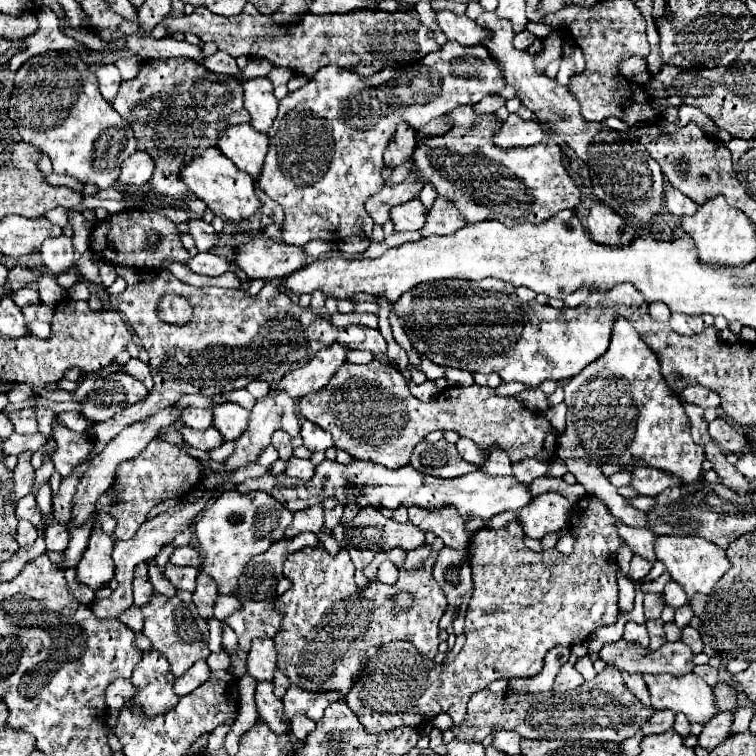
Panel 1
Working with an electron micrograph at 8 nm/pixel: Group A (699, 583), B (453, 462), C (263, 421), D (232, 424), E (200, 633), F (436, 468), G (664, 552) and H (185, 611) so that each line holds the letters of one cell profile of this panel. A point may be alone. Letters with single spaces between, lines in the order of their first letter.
A G
B F
C
D
E H

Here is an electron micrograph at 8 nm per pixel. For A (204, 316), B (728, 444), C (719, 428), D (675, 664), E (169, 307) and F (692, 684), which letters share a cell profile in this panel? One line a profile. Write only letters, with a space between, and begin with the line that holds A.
A
B C
D
E
F

